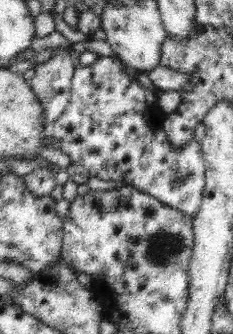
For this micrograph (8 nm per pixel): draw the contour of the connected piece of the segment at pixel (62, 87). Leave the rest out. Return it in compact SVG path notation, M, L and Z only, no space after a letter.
M57 47L47 60L35 68L30 80L30 89L43 109L44 134L51 135L53 121L65 110L69 102L74 70L73 60L67 47Z

